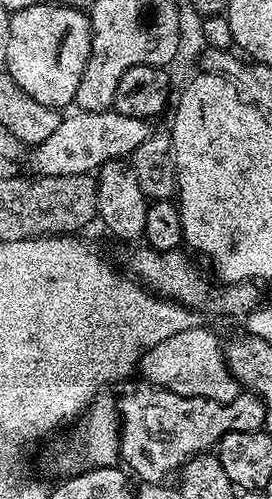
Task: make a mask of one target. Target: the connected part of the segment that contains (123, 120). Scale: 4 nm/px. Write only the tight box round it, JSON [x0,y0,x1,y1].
[26,110,149,176]

